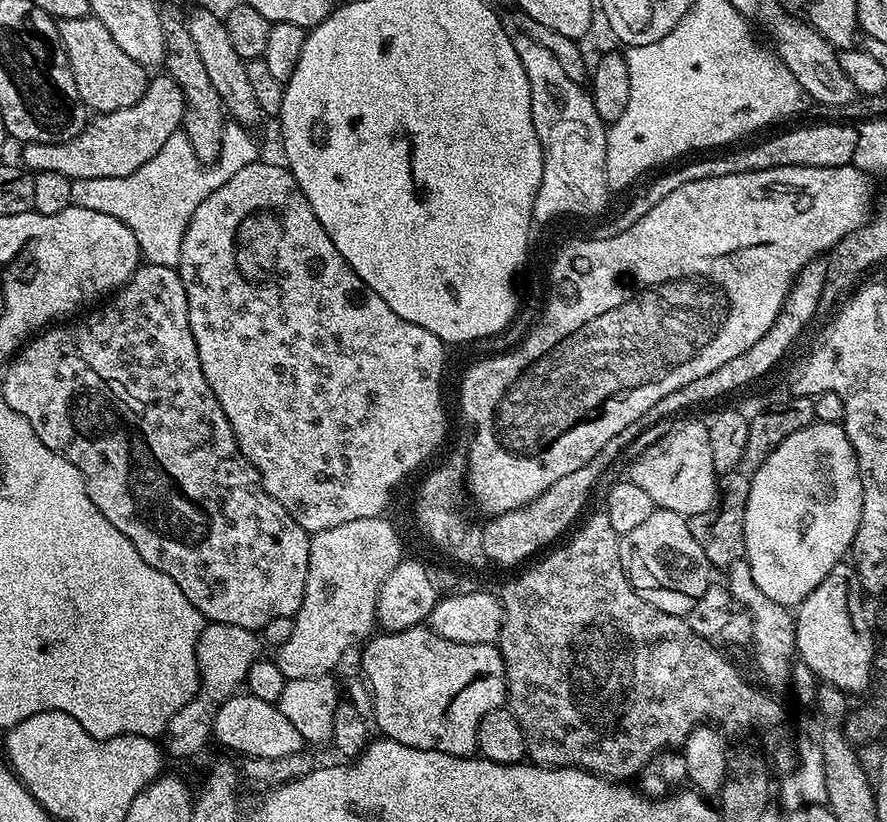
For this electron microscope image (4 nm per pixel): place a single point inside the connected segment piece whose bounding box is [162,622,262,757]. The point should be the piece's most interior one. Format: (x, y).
(225, 653)

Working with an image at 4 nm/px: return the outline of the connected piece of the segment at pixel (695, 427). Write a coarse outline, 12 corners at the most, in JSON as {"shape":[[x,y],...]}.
{"shape":[[677,419],[626,472],[653,506],[716,505],[707,423]]}

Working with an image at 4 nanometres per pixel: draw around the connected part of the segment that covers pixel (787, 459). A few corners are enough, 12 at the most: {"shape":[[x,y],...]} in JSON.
{"shape":[[843,423],[762,462],[754,586],[798,606],[851,553],[862,478]]}

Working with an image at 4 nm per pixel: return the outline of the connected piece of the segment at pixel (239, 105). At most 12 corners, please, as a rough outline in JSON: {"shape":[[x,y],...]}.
{"shape":[[192,6],[190,38],[225,113],[235,123],[262,120],[223,19]]}

